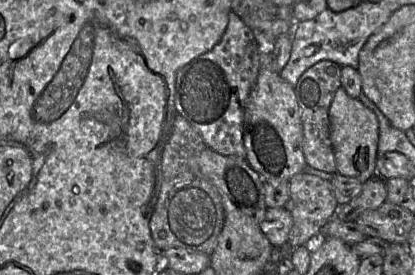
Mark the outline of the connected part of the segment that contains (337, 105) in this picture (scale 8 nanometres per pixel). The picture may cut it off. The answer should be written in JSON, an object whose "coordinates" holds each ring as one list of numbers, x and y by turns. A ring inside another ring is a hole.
{"coordinates":[[342,86,337,90,329,110,330,138,335,154,337,173,367,182,376,173,379,122,359,98,351,98]]}

